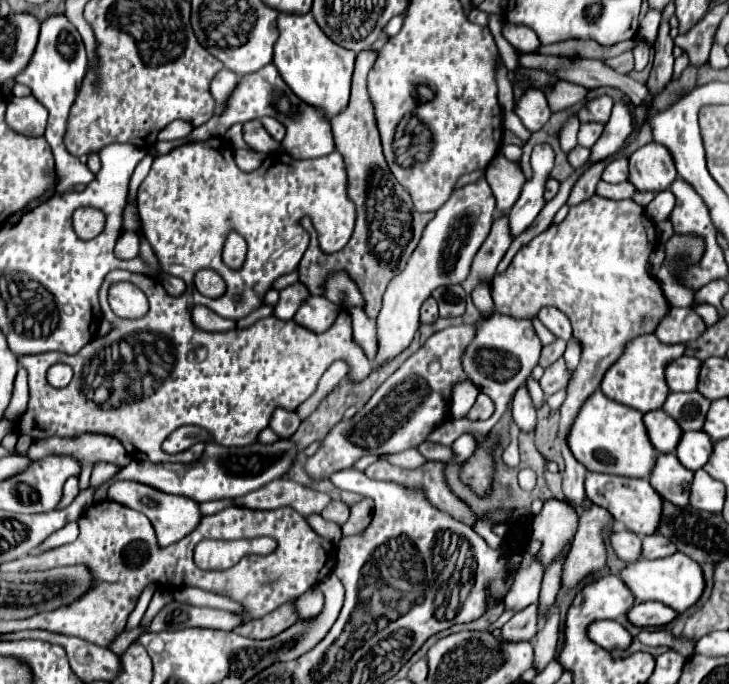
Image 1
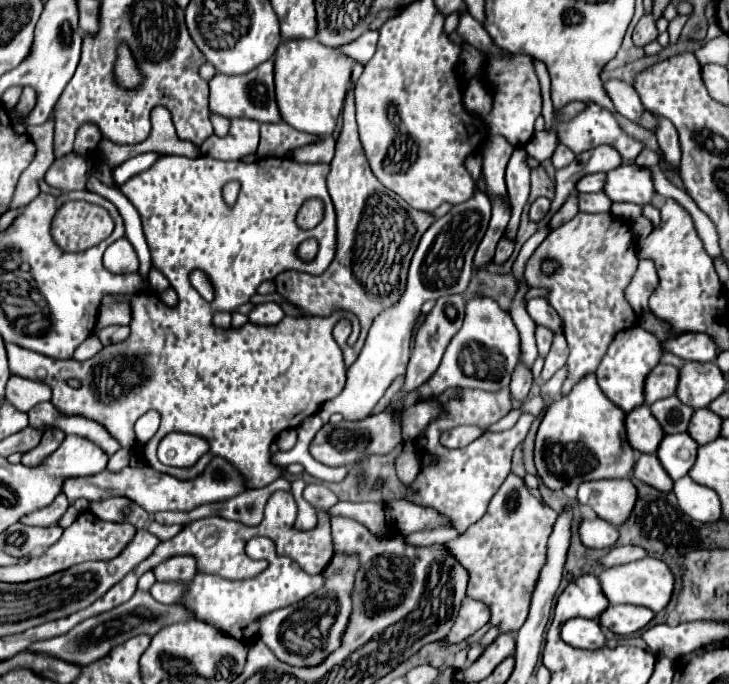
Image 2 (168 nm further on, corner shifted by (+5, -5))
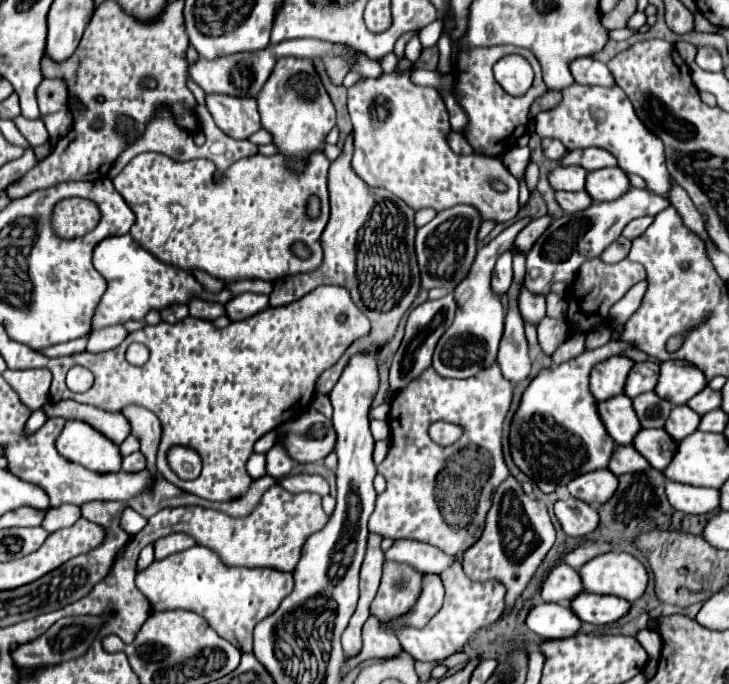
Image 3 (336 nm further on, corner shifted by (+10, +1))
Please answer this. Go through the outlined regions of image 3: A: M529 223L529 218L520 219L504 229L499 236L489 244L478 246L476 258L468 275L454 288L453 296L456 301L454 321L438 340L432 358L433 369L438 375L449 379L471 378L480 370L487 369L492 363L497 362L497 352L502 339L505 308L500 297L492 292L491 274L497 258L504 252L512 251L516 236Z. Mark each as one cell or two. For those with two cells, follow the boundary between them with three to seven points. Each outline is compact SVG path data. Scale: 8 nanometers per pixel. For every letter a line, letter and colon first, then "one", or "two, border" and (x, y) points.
A: one

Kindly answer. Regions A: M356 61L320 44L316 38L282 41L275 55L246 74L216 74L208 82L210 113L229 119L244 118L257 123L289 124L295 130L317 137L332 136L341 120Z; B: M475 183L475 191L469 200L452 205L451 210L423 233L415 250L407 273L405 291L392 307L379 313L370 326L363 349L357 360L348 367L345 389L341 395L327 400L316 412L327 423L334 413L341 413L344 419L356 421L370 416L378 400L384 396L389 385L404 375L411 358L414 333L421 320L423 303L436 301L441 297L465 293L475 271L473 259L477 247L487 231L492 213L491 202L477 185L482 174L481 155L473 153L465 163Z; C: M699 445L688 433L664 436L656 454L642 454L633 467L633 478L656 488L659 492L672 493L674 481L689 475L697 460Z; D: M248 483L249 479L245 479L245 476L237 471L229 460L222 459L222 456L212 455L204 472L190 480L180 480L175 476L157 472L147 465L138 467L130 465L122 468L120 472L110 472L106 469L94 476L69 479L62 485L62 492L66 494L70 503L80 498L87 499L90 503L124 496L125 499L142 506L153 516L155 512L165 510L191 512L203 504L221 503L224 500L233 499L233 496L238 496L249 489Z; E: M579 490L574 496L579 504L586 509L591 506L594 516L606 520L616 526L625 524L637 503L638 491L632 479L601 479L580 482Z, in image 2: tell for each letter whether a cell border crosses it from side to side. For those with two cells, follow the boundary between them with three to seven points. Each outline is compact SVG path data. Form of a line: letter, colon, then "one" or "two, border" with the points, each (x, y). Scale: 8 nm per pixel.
A: two, border (273, 58), (274, 93), (277, 107), (284, 121)
B: one
C: two, border (656, 454), (660, 464), (673, 481)
D: one
E: one

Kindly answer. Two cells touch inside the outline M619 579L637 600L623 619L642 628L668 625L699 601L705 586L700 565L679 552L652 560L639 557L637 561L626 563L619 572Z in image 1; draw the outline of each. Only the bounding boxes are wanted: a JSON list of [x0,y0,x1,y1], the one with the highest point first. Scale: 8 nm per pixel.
[[619,553,705,614],[623,602,678,627]]

